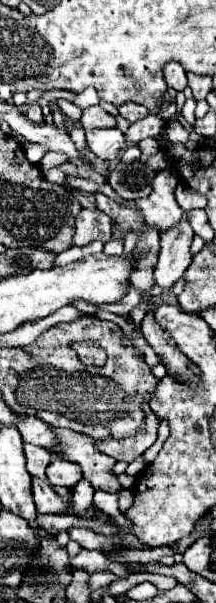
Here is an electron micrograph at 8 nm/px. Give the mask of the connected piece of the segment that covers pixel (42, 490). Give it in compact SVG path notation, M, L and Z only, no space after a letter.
M33 476L33 498L35 498L35 506L37 512L45 512L45 514L61 514L65 510L65 502L63 498L53 490L51 484L47 484L45 480L39 480Z

